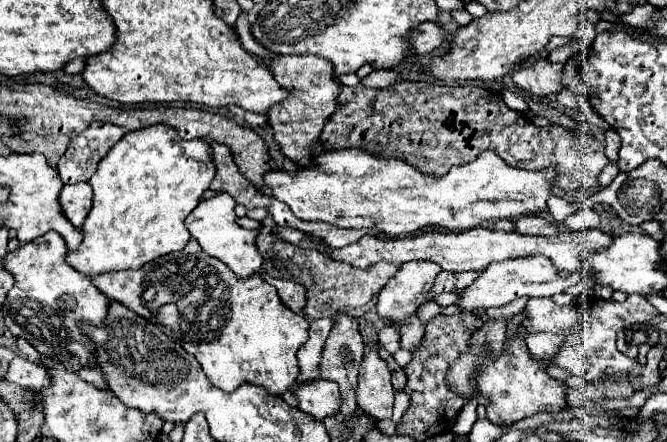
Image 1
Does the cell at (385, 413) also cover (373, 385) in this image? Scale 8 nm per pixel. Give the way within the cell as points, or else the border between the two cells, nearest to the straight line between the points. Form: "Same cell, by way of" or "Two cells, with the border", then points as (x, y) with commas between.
Same cell, by way of (384, 413)

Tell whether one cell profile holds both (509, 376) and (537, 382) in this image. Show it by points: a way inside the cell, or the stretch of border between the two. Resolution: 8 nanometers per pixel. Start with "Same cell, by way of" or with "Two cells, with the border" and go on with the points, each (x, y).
Same cell, by way of (523, 377)

